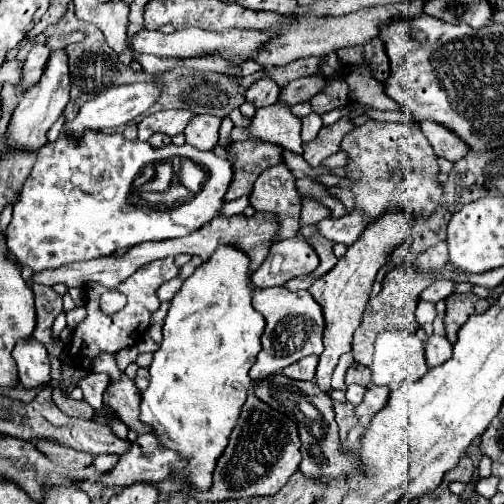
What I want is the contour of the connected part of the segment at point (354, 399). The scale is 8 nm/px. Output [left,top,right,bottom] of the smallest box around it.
[345,385,365,405]

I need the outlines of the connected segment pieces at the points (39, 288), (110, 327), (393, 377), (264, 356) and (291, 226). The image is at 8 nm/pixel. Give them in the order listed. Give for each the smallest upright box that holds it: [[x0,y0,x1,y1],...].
[[31,285,65,357],[69,257,179,369],[369,331,429,389],[249,287,325,383],[249,165,301,243]]

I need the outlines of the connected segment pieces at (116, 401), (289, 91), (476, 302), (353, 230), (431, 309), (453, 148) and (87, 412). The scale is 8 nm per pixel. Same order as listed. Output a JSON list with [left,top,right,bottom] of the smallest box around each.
[[103,375,149,435],[281,75,327,105],[445,293,489,343],[317,211,365,247],[417,301,435,325],[421,121,467,161],[53,391,95,419]]

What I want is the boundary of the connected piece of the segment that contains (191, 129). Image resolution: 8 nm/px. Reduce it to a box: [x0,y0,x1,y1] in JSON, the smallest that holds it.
[185,115,221,151]

